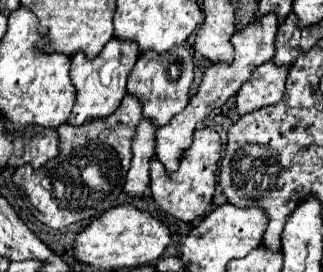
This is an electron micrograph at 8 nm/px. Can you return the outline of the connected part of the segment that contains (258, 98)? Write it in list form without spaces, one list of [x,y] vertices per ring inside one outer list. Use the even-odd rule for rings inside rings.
[[[275,62],[261,64],[251,78],[237,92],[235,104],[239,114],[249,114],[257,108],[277,104],[285,94],[285,80],[291,66],[277,66]]]

